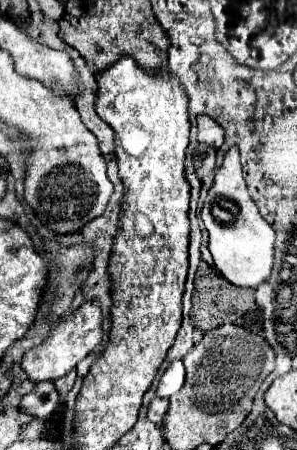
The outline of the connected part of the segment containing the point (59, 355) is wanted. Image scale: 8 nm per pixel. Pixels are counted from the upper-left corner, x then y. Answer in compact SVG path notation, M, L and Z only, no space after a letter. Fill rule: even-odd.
M88 300L78 310L74 310L40 346L36 346L24 354L22 368L32 378L32 382L56 380L56 378L68 374L70 370L74 370L82 358L86 358L90 352L94 352L100 346L102 336L104 336L104 332L102 332L100 302L96 304L94 300Z

